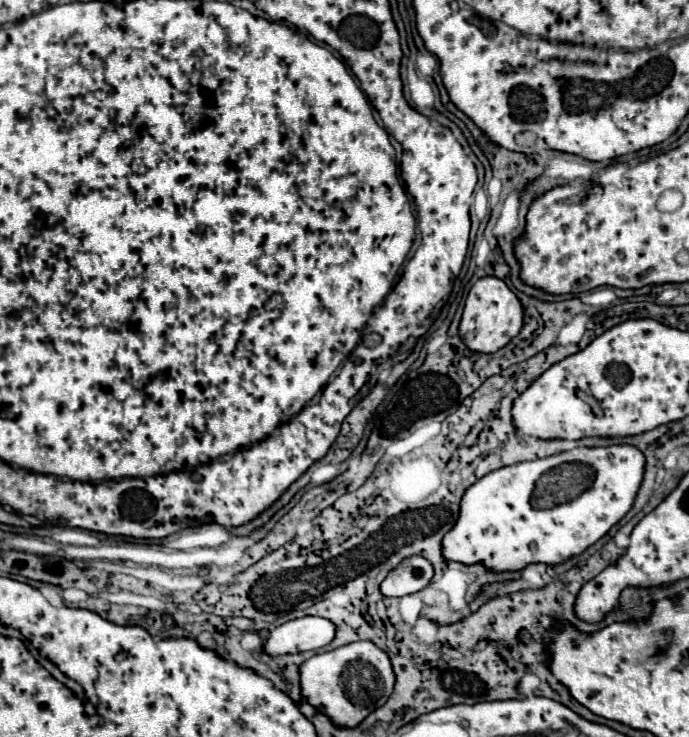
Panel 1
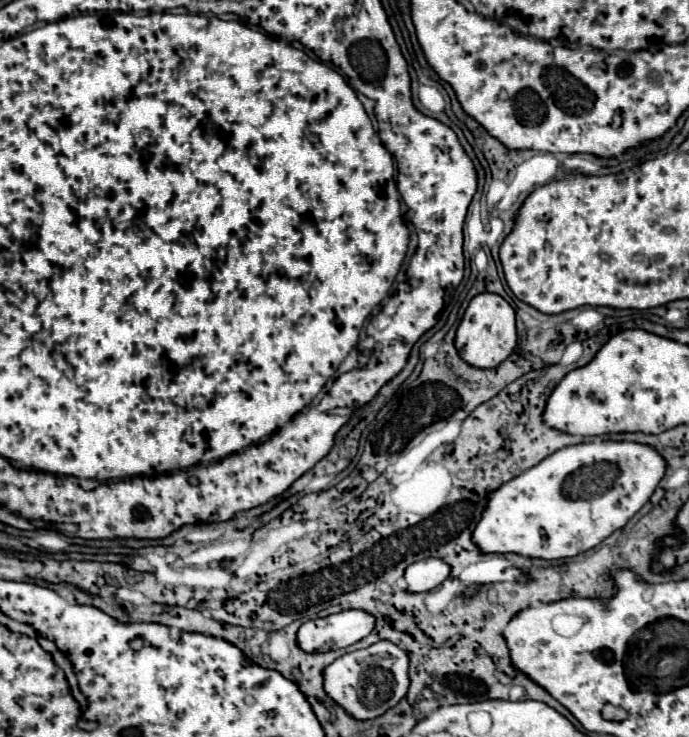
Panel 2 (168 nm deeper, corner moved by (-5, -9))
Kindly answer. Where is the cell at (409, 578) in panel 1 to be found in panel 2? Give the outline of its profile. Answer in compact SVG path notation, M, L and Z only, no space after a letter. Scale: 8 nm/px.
M431 557L431 559L423 559L409 565L405 571L405 581L409 591L423 593L423 591L431 591L439 587L449 575L451 575L449 563L445 563L443 559Z

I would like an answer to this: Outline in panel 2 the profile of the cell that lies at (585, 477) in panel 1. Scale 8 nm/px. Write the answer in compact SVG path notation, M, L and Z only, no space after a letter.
M599 439L561 447L489 495L489 507L473 531L473 541L483 553L575 557L621 529L649 501L665 469L667 463L655 447L635 441Z

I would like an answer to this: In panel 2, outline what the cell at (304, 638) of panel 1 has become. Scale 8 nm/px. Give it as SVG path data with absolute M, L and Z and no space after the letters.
M347 609L323 619L313 619L301 625L297 633L303 651L341 649L357 643L375 629L375 617L363 609Z

